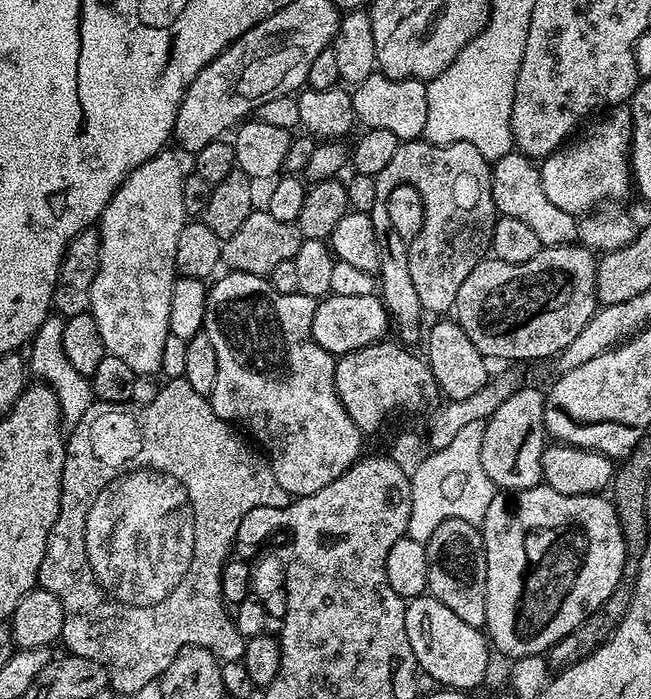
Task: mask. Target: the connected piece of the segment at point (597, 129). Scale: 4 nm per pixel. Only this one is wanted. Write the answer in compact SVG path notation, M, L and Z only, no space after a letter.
M613 104L595 118L589 119L575 138L543 157L539 169L540 175L544 177L544 189L555 199L558 210L566 210L566 214L577 218L599 205L623 201L623 196L634 188L630 167L631 150L631 107L628 104Z

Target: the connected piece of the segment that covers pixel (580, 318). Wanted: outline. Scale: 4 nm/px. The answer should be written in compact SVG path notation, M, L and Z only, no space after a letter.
M579 243L563 244L557 248L541 247L538 254L534 254L534 258L530 258L530 262L525 264L511 264L510 262L502 262L495 258L485 258L478 262L478 266L474 266L474 270L470 270L466 282L458 289L456 304L454 307L454 319L457 324L462 326L462 330L466 330L466 338L470 338L470 342L474 342L474 346L478 346L478 350L485 358L496 360L544 360L559 356L562 350L566 350L566 346L570 346L570 342L574 342L574 338L578 338L578 334L582 331L582 326L586 326L586 322L590 322L590 318L596 313L598 301L595 291L596 283L596 265L597 257L586 247Z

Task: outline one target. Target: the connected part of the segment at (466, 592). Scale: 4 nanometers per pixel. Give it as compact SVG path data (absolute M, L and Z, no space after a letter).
M450 518L430 534L428 550L428 592L442 606L458 614L462 622L478 629L486 622L486 550L484 534L477 525Z

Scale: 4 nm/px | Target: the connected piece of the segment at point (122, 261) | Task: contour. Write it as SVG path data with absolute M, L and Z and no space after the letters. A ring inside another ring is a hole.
M171 150L160 152L128 173L98 221L100 261L98 274L94 274L94 286L90 286L90 311L94 322L98 322L98 334L102 334L105 353L122 358L122 362L126 362L126 366L130 366L140 378L156 376L160 372L162 352L169 336L170 290L178 278L178 234L182 234L186 223L182 206L185 175L185 169L180 169L179 158Z

